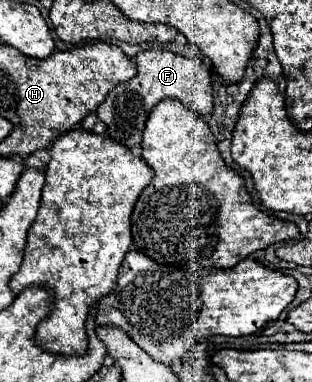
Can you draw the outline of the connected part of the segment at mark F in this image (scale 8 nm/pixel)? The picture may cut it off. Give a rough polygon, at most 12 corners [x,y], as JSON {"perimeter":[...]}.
{"perimeter":[[136,54],[138,74],[98,106],[108,134],[138,148],[150,110],[178,98],[214,108],[200,56]]}

